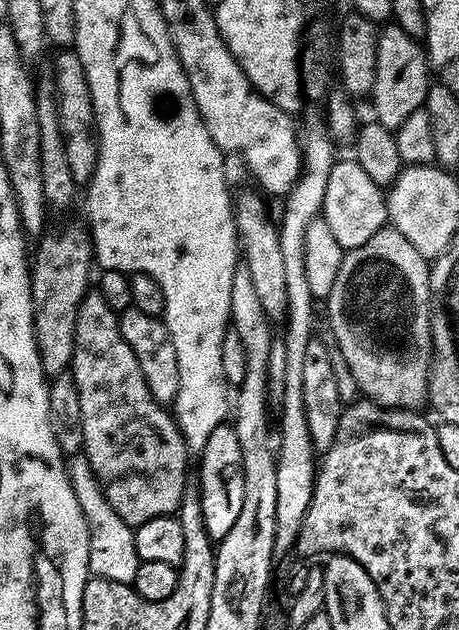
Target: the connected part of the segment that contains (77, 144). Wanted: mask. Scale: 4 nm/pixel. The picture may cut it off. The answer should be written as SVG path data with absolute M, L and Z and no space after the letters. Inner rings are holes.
M73 50L62 52L54 60L52 73L54 89L58 91L58 109L60 110L60 130L66 136L68 167L72 169L75 185L89 185L98 165L98 123L94 117L92 94L78 53Z

